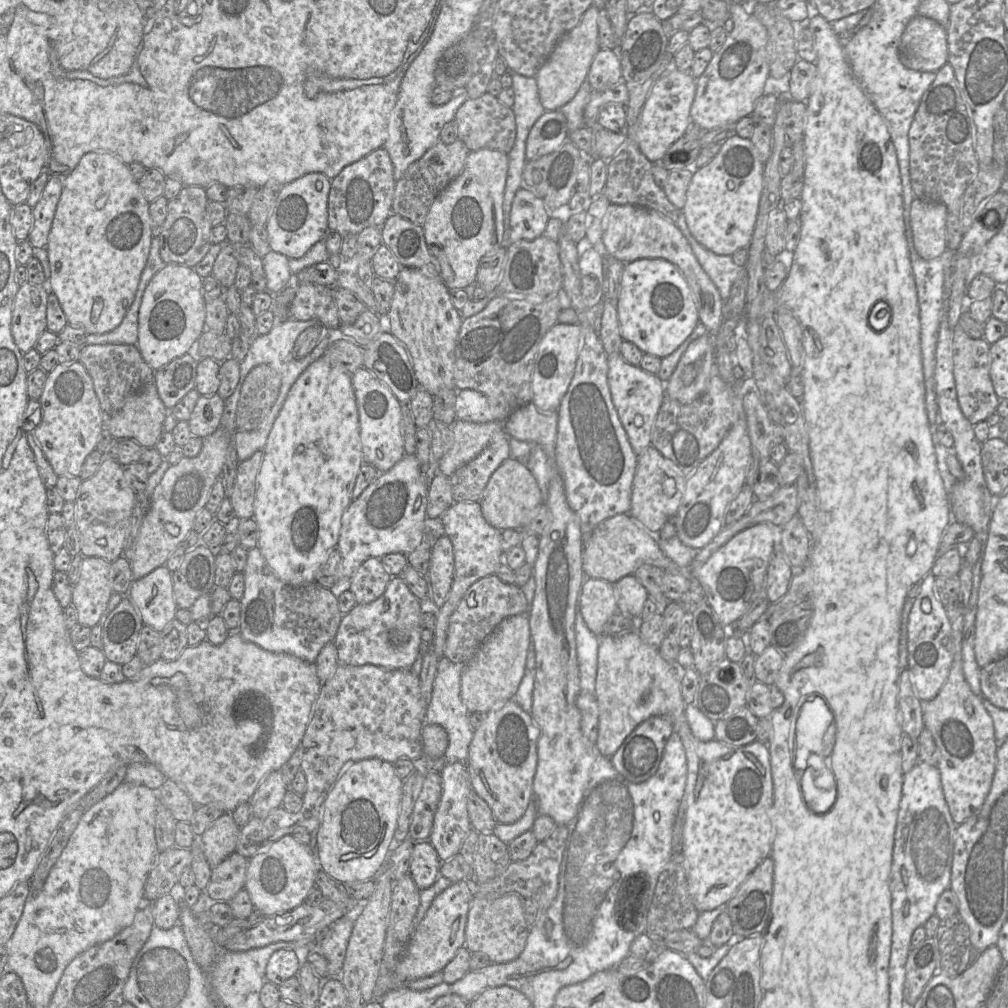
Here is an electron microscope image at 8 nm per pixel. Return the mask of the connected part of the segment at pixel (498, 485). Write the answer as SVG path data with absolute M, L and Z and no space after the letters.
M511 456L491 475L479 503L487 523L503 531L523 529L538 514L543 500L538 484L526 463Z

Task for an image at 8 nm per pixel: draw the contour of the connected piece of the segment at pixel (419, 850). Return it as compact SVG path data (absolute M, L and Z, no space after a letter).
M414 841L409 874L419 890L435 883L440 875L441 863L431 843Z

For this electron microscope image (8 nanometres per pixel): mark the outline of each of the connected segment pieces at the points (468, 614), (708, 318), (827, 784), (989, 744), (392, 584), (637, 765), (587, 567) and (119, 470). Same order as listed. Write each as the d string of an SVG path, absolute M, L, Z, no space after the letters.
M495 574L477 580L450 616L444 657L465 665L502 620L521 613L528 615L528 604L519 586L502 582Z
M610 204L604 217L604 230L601 243L611 259L629 263L638 259L665 259L673 263L685 277L698 311L699 320L707 329L707 333L714 338L722 322L723 303L719 291L707 273L699 264L687 238L682 234L676 223L659 212L632 204Z
M812 755L807 767L799 774L800 787L806 804L817 814L827 812L836 800L836 780L827 764L827 757Z
M963 617L951 623L955 655L949 676L939 693L927 702L923 702L924 728L928 729L938 748L937 768L940 772L944 797L950 809L950 815L956 825L962 824L980 811L990 791L996 767L998 741L995 738L993 720L984 707L982 700L975 695L968 685L962 667L962 630Z
M400 576L391 577L385 592L375 601L356 604L342 616L334 644L337 649L338 663L341 665L361 666L371 664L386 669L411 669L422 644L420 635L421 604L409 590Z
M652 716L640 723L610 757L614 768L627 780L642 783L652 777L661 762L664 747L674 732L674 725L668 717Z
M629 513L617 514L598 524L592 533L584 533L582 569L585 577L602 579L616 583L626 575L631 575L643 564L651 564L665 573L693 578L689 567L680 567L670 560L660 549L658 532L645 532Z
M103 459L97 472L81 482L75 503L75 527L80 536L80 554L114 562L124 553L136 491L124 476L123 466L113 459Z

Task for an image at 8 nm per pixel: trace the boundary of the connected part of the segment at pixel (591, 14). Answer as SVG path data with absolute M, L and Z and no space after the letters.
M591 5L583 14L580 22L558 41L546 62L541 66L535 78L539 97L546 111L559 110L577 93L587 79L590 65L600 50L598 37L599 9Z

